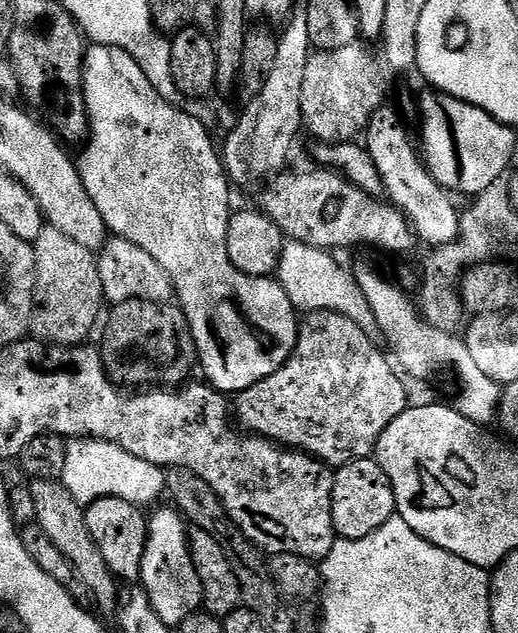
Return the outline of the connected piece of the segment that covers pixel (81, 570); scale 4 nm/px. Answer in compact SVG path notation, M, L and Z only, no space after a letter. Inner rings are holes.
M35 480L31 483L32 495L34 496L34 512L36 513L35 525L50 536L54 548L70 560L70 564L76 569L77 579L85 591L92 593L96 606L101 610L101 615L115 615L118 609L118 579L110 572L106 560L102 560L102 552L98 552L98 544L90 536L84 519L85 507L70 496L70 492L60 480ZM104 613L104 614L103 614Z

